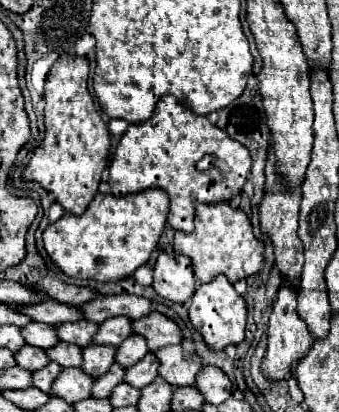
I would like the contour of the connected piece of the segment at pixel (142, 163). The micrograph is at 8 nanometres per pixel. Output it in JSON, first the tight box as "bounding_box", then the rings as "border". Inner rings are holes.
{"bounding_box":[108,97,252,233],"border":[[[162,97],[150,121],[130,125],[122,135],[108,167],[108,185],[116,197],[158,187],[170,197],[168,225],[176,231],[190,233],[194,227],[194,201],[222,203],[242,193],[252,167],[250,153],[244,145],[230,139],[226,131],[212,125],[204,115],[186,109],[176,97]],[[204,155],[214,155],[212,171],[198,171],[196,163]]]}

